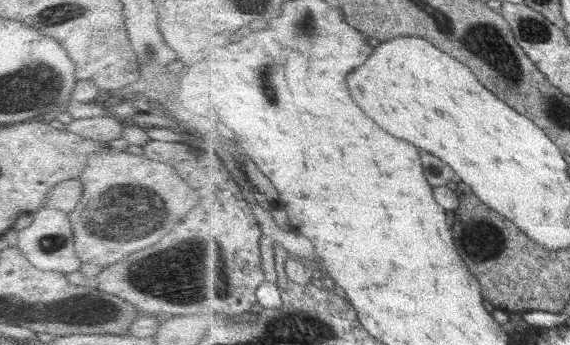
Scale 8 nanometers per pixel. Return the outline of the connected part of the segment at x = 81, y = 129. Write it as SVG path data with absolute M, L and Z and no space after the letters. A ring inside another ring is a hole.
M98 116L94 118L74 119L65 125L65 131L92 139L96 142L108 143L115 138L121 138L124 126L127 123L118 121L110 116Z

